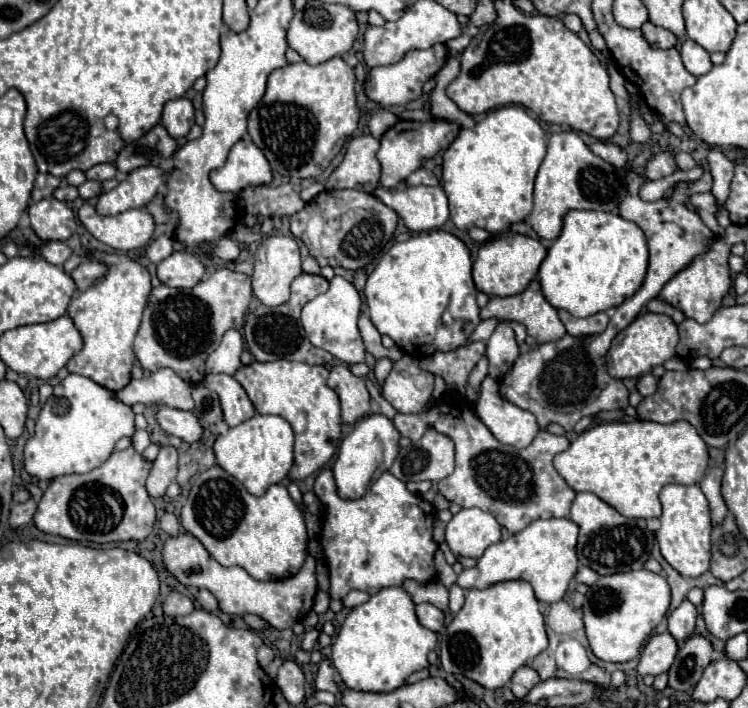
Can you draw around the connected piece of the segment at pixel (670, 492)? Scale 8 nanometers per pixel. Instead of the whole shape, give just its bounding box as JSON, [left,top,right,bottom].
[657,484,711,578]

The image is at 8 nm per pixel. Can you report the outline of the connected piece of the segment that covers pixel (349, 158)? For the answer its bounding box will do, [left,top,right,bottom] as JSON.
[325,134,381,192]

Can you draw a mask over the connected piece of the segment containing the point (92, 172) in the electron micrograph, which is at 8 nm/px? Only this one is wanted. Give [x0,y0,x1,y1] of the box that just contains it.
[85,164,117,182]

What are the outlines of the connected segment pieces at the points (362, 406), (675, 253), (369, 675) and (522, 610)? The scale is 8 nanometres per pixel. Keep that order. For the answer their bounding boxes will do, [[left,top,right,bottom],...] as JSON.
[[327,364,369,424],[603,172,713,336],[331,588,437,692],[439,582,547,688]]

